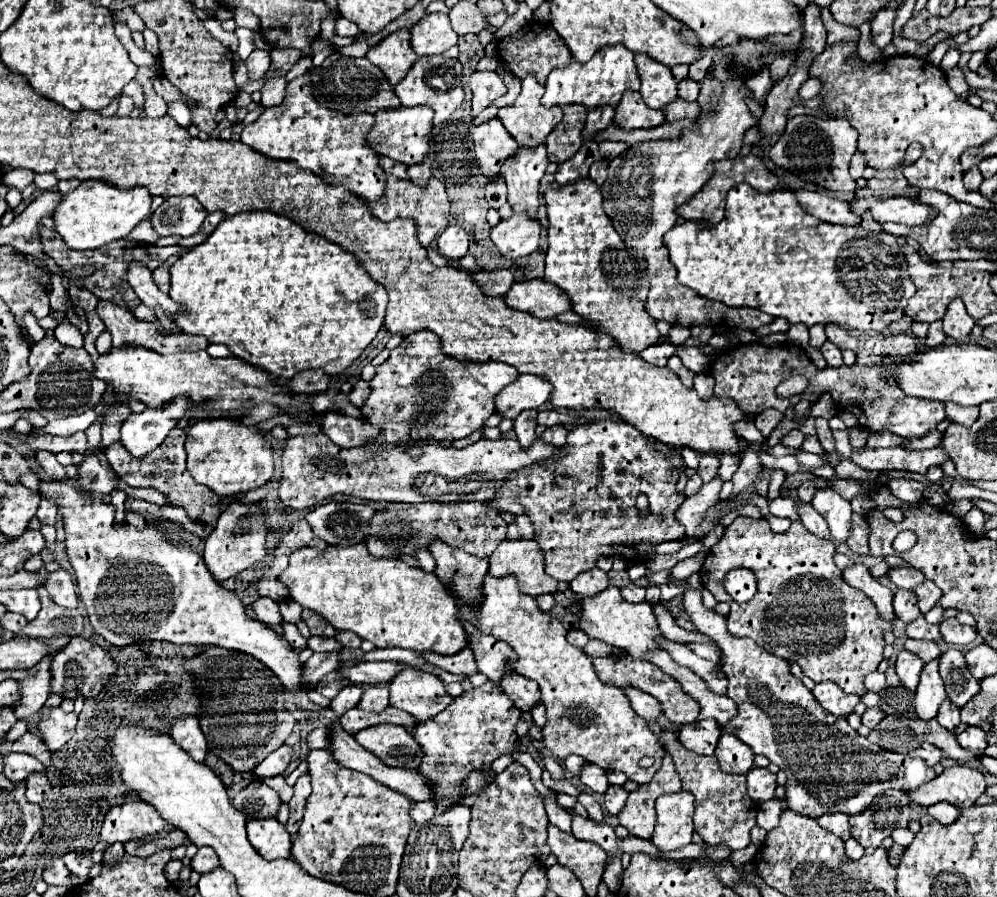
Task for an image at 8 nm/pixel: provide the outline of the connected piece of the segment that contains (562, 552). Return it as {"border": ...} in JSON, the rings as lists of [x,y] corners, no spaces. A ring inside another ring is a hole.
{"border":[[[597,420],[589,424],[575,426],[567,444],[563,446],[565,456],[557,460],[547,460],[545,464],[537,464],[515,472],[503,488],[497,490],[497,498],[493,506],[511,514],[527,514],[535,524],[535,538],[545,552],[545,570],[559,582],[571,582],[579,572],[595,568],[597,560],[603,556],[621,556],[629,564],[647,564],[647,560],[655,554],[657,544],[665,540],[683,538],[683,528],[677,524],[675,512],[683,504],[685,494],[679,494],[675,488],[677,472],[683,468],[681,456],[667,458],[655,448],[651,448],[641,432],[637,432],[631,424],[613,422],[613,420]],[[639,494],[649,498],[651,512],[641,516],[635,500]]]}

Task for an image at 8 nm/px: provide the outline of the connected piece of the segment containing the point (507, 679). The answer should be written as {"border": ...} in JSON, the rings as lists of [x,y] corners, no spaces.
{"border":[[[509,672],[501,678],[501,688],[519,710],[531,710],[531,706],[535,706],[541,700],[537,684],[515,672]]]}

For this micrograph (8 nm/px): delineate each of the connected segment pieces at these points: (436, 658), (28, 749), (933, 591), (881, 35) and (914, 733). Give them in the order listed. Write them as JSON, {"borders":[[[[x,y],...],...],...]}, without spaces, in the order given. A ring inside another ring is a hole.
{"borders":[[[[467,646],[463,648],[461,652],[453,654],[453,656],[441,656],[441,654],[435,654],[435,652],[423,652],[423,658],[441,668],[441,670],[447,670],[451,674],[459,674],[459,676],[473,676],[477,674],[477,664],[475,664],[475,656],[473,656],[473,650]]],[[[27,732],[25,736],[21,736],[21,740],[15,740],[11,744],[11,750],[13,752],[25,752],[25,754],[31,754],[35,756],[41,764],[45,764],[45,768],[51,764],[51,752],[49,748],[43,744],[43,740],[33,734],[33,732]]],[[[925,580],[923,584],[914,588],[913,593],[918,596],[918,607],[921,608],[921,612],[927,612],[931,606],[935,606],[940,599],[941,590],[930,580]]],[[[885,8],[879,10],[877,16],[871,22],[871,38],[877,48],[885,48],[891,42],[893,36],[893,20],[895,20],[895,10]]],[[[885,716],[875,730],[871,730],[871,734],[867,736],[869,742],[873,742],[875,746],[879,746],[881,750],[893,750],[893,752],[903,752],[903,750],[911,750],[917,744],[929,742],[935,744],[937,748],[941,748],[947,756],[951,756],[955,762],[959,764],[967,764],[973,760],[979,760],[981,756],[975,756],[973,752],[961,748],[957,744],[957,736],[953,732],[949,732],[947,728],[941,728],[941,724],[933,718],[933,720],[917,720],[917,718],[907,718],[907,716]]]]}

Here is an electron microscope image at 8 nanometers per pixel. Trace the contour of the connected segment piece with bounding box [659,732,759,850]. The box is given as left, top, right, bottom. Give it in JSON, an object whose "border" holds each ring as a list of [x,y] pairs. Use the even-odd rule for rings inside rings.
{"border":[[[663,732],[659,742],[673,756],[677,774],[683,782],[683,790],[695,796],[695,832],[707,844],[725,844],[731,850],[749,846],[749,830],[755,826],[757,804],[747,794],[743,774],[727,774],[719,768],[715,756],[703,756],[687,750],[673,732]]]}

